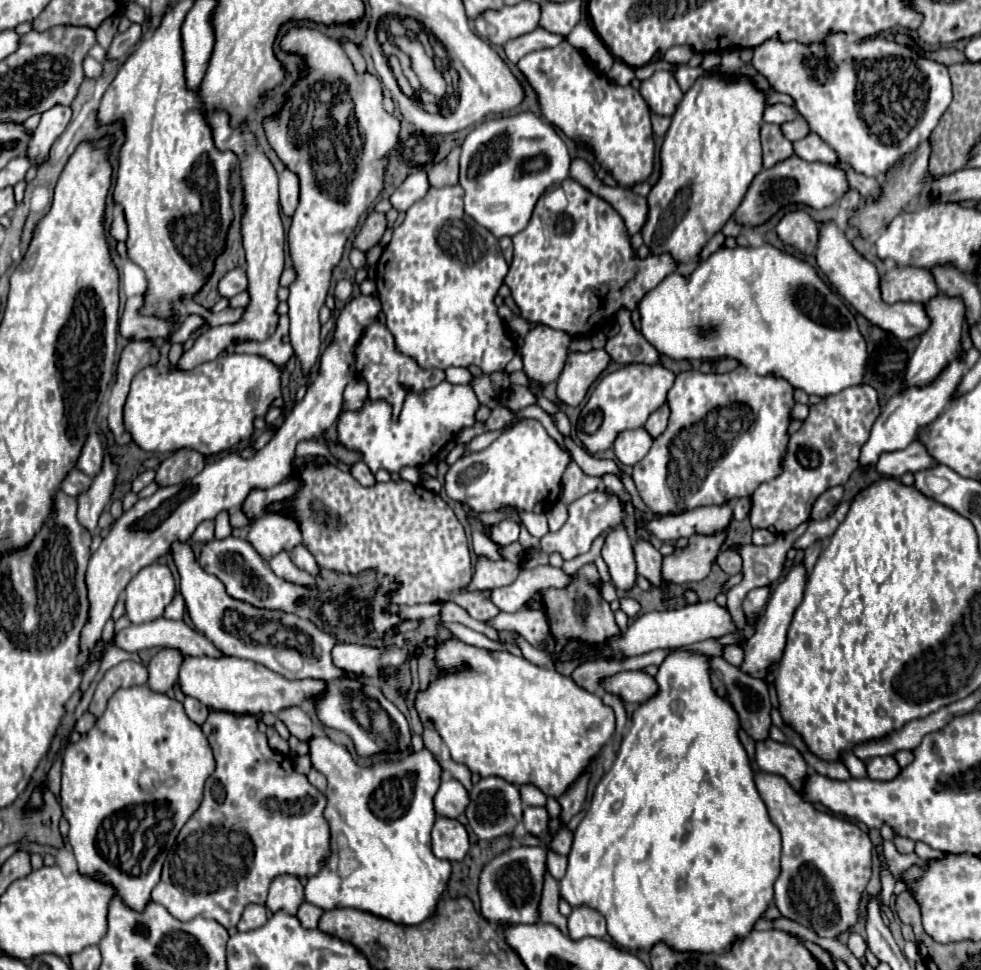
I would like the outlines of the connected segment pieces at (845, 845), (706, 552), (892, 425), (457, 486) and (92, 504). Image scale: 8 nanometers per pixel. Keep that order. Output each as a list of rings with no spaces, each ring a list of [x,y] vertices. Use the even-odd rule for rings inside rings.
[[[758,772],[756,786],[768,808],[770,820],[782,834],[782,874],[774,884],[776,906],[780,914],[814,930],[822,938],[838,938],[842,932],[850,930],[860,918],[860,900],[872,876],[874,846],[868,834],[844,818],[814,810],[814,806],[804,802],[802,796],[782,776]]]
[[[728,526],[712,536],[692,534],[686,548],[676,548],[672,556],[664,558],[662,576],[668,584],[684,584],[704,580],[726,540]]]
[[[958,358],[958,360],[950,362],[950,366],[930,386],[926,386],[926,388],[906,388],[906,390],[898,392],[888,402],[888,406],[882,410],[878,420],[874,422],[870,438],[860,450],[860,466],[862,466],[862,470],[868,470],[870,466],[874,466],[882,452],[896,452],[896,450],[902,450],[902,448],[910,446],[918,438],[918,430],[928,426],[932,420],[936,420],[936,416],[950,402],[952,394],[956,392],[958,384],[960,384],[962,374],[964,374],[964,358]]]
[[[518,422],[508,432],[502,432],[486,450],[466,454],[458,460],[458,464],[452,464],[444,478],[444,490],[448,498],[470,506],[476,514],[494,512],[504,506],[512,506],[522,512],[542,514],[556,506],[560,498],[560,480],[570,462],[572,462],[572,456],[554,438],[548,436],[548,432],[540,422]]]
[[[106,452],[102,472],[92,480],[92,486],[84,494],[78,496],[78,512],[76,512],[76,516],[78,516],[80,524],[84,528],[88,528],[88,532],[92,536],[96,532],[100,512],[108,504],[110,494],[114,490],[114,480],[116,480],[116,466],[112,464],[110,454]]]

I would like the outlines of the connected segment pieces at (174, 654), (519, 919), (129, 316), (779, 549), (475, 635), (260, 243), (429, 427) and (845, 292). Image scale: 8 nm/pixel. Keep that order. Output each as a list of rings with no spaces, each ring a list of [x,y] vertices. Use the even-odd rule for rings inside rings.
[[[174,648],[160,650],[146,666],[148,668],[148,688],[160,694],[166,694],[178,678],[182,658],[184,656]]]
[[[564,828],[554,836],[550,846],[512,846],[506,852],[494,856],[490,862],[486,862],[480,872],[478,884],[482,916],[488,922],[494,922],[498,928],[538,922],[538,904],[542,896],[548,850],[566,856],[570,852],[570,846],[572,846],[572,832]]]
[[[132,296],[126,300],[124,312],[120,316],[120,336],[128,340],[148,340],[148,338],[166,338],[176,326],[178,318],[160,320],[154,316],[142,316],[138,308],[144,304],[144,296]]]
[[[806,524],[798,526],[796,530],[792,530],[788,534],[780,534],[776,538],[776,542],[770,546],[746,544],[746,546],[738,548],[740,556],[742,556],[743,580],[730,588],[726,594],[728,610],[732,612],[732,620],[736,620],[736,624],[744,622],[744,612],[742,612],[744,596],[752,588],[772,584],[780,578],[784,562],[786,562],[786,552],[804,534],[804,530],[806,530]]]
[[[443,622],[443,626],[450,630],[458,639],[462,640],[466,644],[487,650],[507,651],[516,656],[522,656],[522,652],[517,645],[492,641],[484,634],[467,628],[460,623]],[[516,651],[518,652],[516,653]]]
[[[222,110],[208,114],[208,124],[214,132],[214,142],[220,150],[232,150],[240,158],[240,172],[244,180],[244,202],[246,202],[246,214],[242,218],[242,238],[244,238],[244,250],[246,250],[246,262],[248,262],[248,294],[250,302],[242,312],[242,318],[234,324],[222,324],[216,328],[210,328],[204,332],[196,344],[184,352],[178,360],[178,368],[192,370],[202,362],[216,360],[222,352],[226,352],[232,342],[264,342],[268,340],[278,326],[278,282],[280,274],[284,270],[284,242],[286,234],[280,220],[278,210],[278,174],[270,160],[256,148],[254,136],[248,130],[248,126],[232,128],[228,124],[230,116]]]
[[[444,380],[422,394],[406,394],[404,408],[396,422],[392,422],[392,410],[384,400],[368,400],[360,412],[342,410],[338,420],[338,440],[350,450],[360,450],[372,472],[378,472],[380,468],[398,472],[402,466],[422,466],[430,462],[462,428],[474,426],[478,406],[480,402],[470,384],[454,386]]]
[[[820,224],[820,242],[816,252],[816,262],[820,270],[828,276],[828,280],[836,286],[836,290],[872,324],[880,326],[882,330],[892,332],[894,336],[902,340],[910,340],[914,336],[920,336],[930,326],[930,316],[926,314],[926,308],[922,304],[886,304],[880,298],[880,278],[876,272],[876,266],[862,258],[852,244],[846,240],[846,234],[836,224]]]

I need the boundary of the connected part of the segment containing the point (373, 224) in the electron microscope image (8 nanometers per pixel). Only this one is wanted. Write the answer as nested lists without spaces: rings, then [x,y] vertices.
[[[370,212],[366,216],[360,232],[356,234],[352,246],[364,252],[364,250],[368,250],[368,248],[372,248],[374,244],[380,242],[384,230],[386,230],[386,216],[380,214],[380,212]]]

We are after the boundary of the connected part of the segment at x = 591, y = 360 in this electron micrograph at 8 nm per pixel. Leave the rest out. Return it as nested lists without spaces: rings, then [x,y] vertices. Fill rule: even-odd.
[[[604,350],[570,352],[566,366],[558,378],[558,398],[568,406],[578,406],[592,382],[610,364],[610,356]]]

